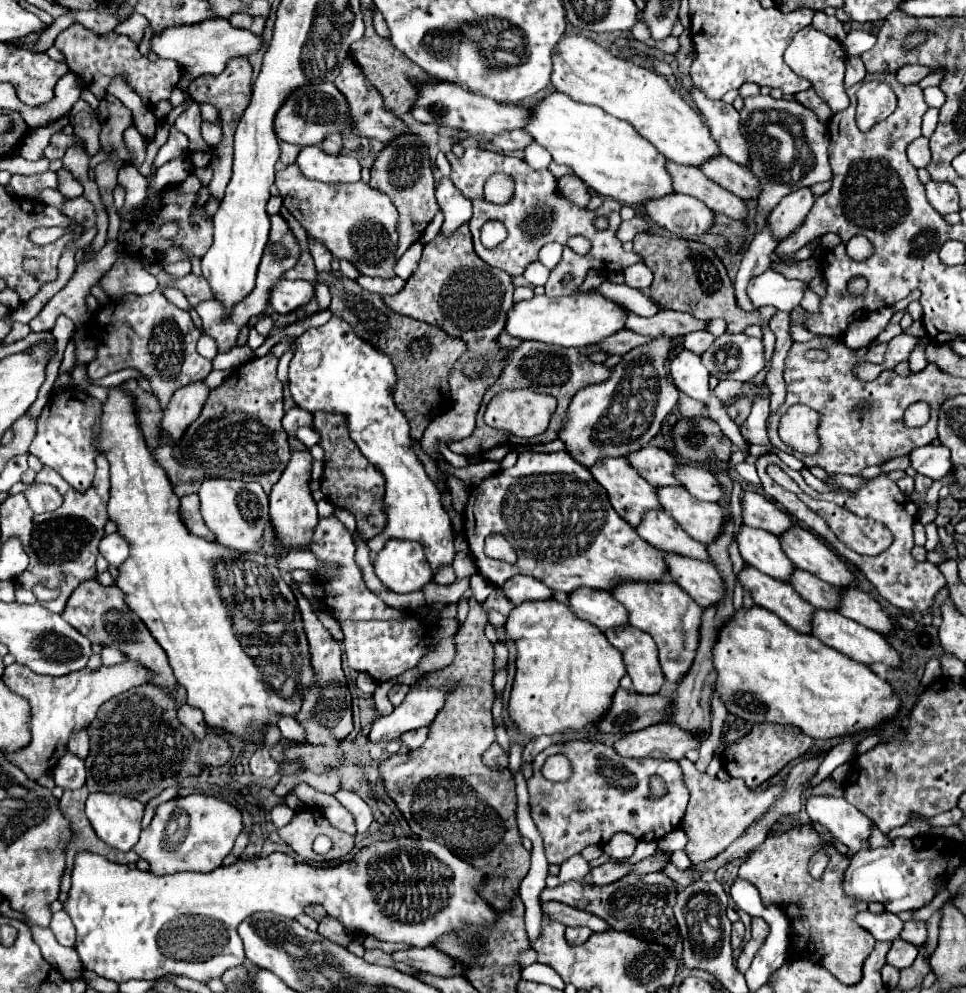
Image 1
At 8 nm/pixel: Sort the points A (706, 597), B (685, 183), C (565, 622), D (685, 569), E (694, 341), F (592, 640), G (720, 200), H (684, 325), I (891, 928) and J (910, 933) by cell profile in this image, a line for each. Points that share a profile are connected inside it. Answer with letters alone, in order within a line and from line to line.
A D
B G
C F
E
H
I
J

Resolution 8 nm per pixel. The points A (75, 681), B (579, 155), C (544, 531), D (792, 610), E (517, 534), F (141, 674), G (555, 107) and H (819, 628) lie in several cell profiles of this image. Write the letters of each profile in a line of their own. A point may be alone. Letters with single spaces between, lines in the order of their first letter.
A F
B G
C E
D
H

